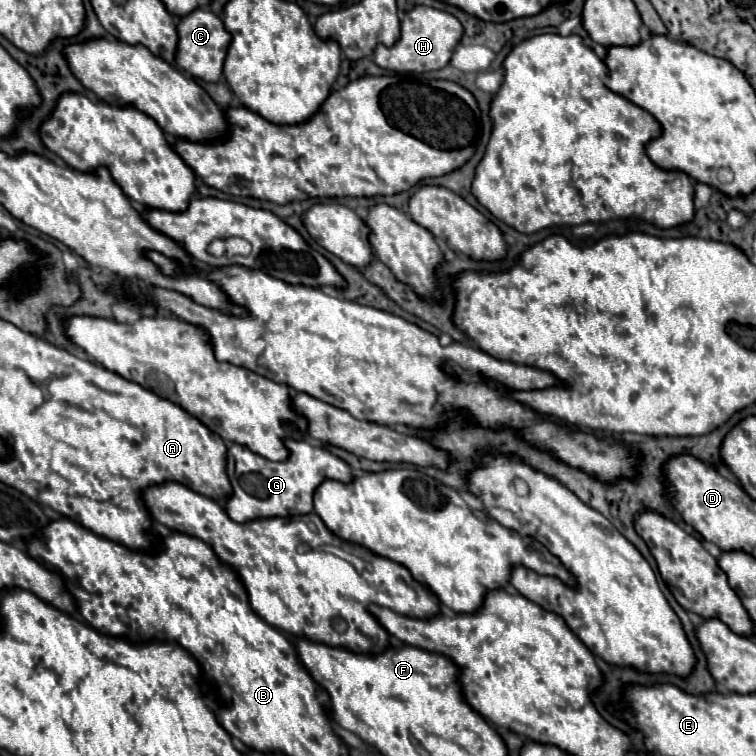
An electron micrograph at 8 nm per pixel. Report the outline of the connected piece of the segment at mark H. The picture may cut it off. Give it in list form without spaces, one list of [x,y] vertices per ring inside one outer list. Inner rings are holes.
[[[416,6],[402,20],[402,36],[400,36],[400,40],[392,48],[386,48],[382,44],[376,46],[374,62],[380,68],[394,70],[394,72],[440,70],[450,62],[452,50],[456,48],[462,34],[464,34],[464,28],[462,28],[462,24],[460,24],[460,20],[456,16],[452,16],[448,12],[442,12],[442,10],[436,10],[436,8]]]

